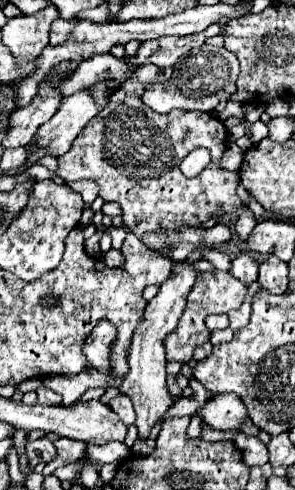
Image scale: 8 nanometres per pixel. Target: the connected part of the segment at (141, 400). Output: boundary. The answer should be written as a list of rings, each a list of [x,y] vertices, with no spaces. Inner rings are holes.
[[[175,262],[177,266],[177,274],[167,278],[159,288],[159,294],[147,304],[143,320],[139,322],[139,328],[135,328],[133,334],[133,342],[131,342],[131,350],[129,350],[129,368],[131,372],[123,378],[119,390],[121,394],[129,396],[133,406],[135,406],[135,426],[139,430],[139,440],[147,440],[151,434],[151,428],[163,418],[163,414],[175,404],[175,400],[169,394],[167,388],[167,372],[165,372],[165,348],[163,348],[163,340],[167,334],[171,334],[185,310],[187,304],[187,294],[195,284],[195,276],[197,272],[193,270],[193,264],[185,264],[185,262]]]

